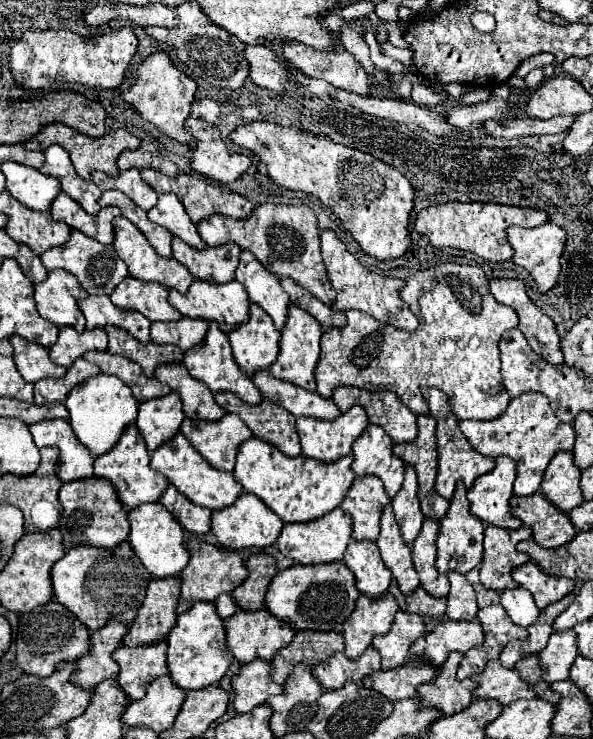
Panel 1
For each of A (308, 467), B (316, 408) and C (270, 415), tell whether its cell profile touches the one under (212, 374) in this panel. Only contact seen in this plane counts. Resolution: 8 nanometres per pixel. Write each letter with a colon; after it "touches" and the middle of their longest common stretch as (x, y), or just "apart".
A: apart
B: touches (257, 389)
C: touches (238, 398)

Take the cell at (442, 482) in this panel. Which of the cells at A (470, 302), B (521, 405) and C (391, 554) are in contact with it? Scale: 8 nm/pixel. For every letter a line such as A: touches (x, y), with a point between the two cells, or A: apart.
A: touches (444, 394)
B: touches (471, 446)
C: apart

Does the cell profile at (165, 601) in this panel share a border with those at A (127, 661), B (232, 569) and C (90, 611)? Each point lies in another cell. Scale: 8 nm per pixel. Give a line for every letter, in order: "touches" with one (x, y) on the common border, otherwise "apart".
A: touches (142, 644)
B: touches (179, 595)
C: touches (141, 604)

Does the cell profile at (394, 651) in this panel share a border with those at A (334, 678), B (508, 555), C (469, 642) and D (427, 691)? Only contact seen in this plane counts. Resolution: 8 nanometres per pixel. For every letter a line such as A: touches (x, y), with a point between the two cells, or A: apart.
A: touches (379, 655)
B: apart
C: touches (413, 642)
D: apart

